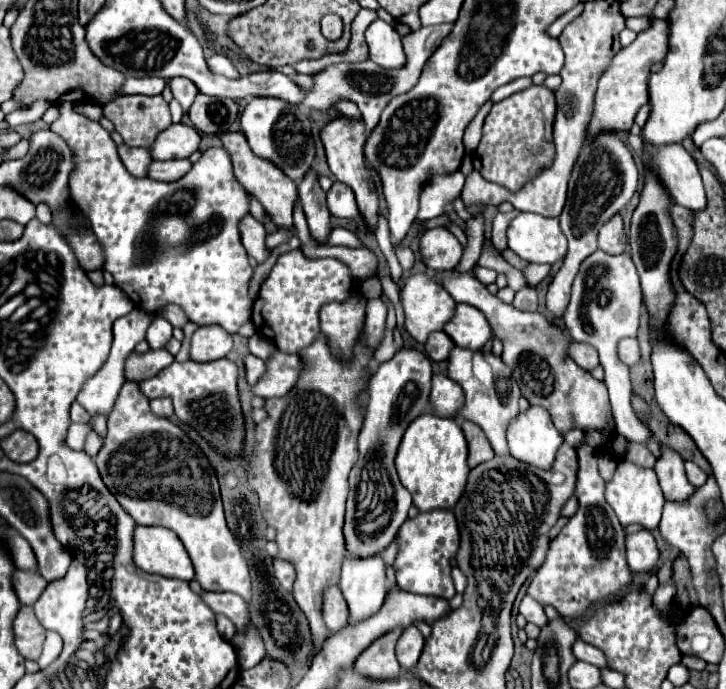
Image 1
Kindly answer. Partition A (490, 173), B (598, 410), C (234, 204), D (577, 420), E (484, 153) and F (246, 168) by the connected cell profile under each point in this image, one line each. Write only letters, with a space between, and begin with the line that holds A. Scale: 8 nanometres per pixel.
A E
B D
C
F

